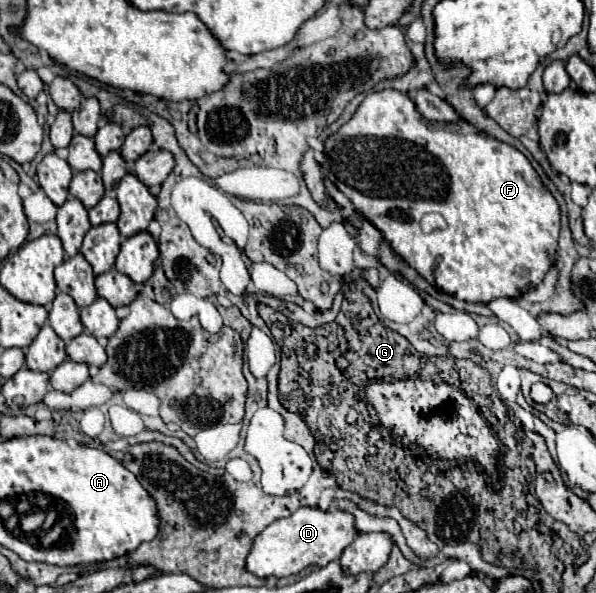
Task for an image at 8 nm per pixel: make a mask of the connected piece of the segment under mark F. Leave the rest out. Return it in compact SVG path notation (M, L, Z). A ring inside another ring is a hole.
M382 90L366 96L366 100L360 104L354 118L344 124L336 136L326 140L326 164L322 166L324 176L346 196L352 200L356 208L360 208L366 218L382 232L386 242L392 246L396 254L400 254L410 266L418 270L420 276L424 276L428 282L432 280L434 286L442 292L448 292L460 300L466 302L488 302L494 298L514 298L514 290L526 292L530 288L536 288L544 282L544 276L550 272L550 264L554 262L554 254L558 250L558 234L560 234L560 206L556 198L550 194L550 190L542 184L540 176L532 168L530 160L518 152L516 148L486 136L486 134L462 134L456 124L442 124L442 122L428 122L424 116L418 116L418 110L414 108L414 100L410 100L408 94L402 94L398 90ZM428 212L438 212L446 220L444 230L434 230L432 234L424 234L420 228L420 220Z

